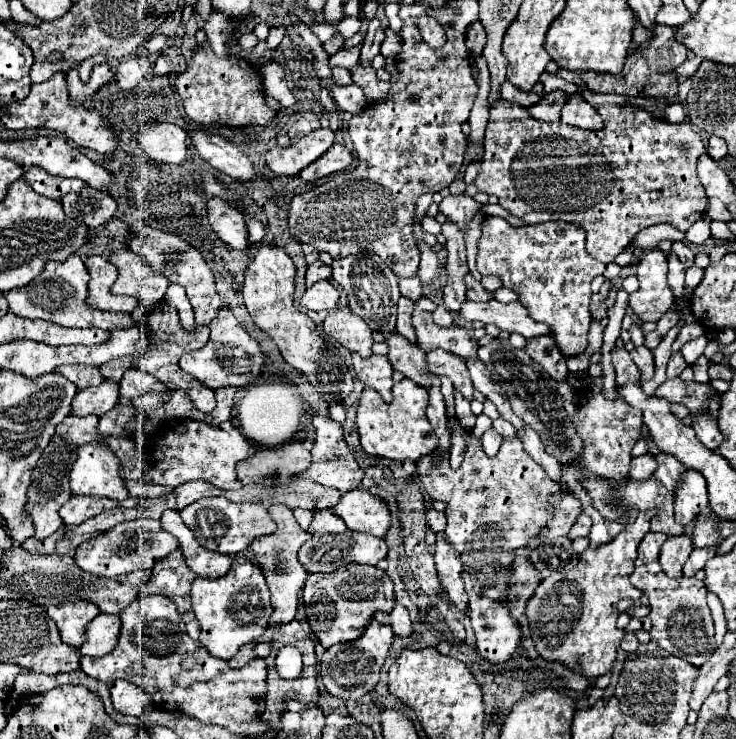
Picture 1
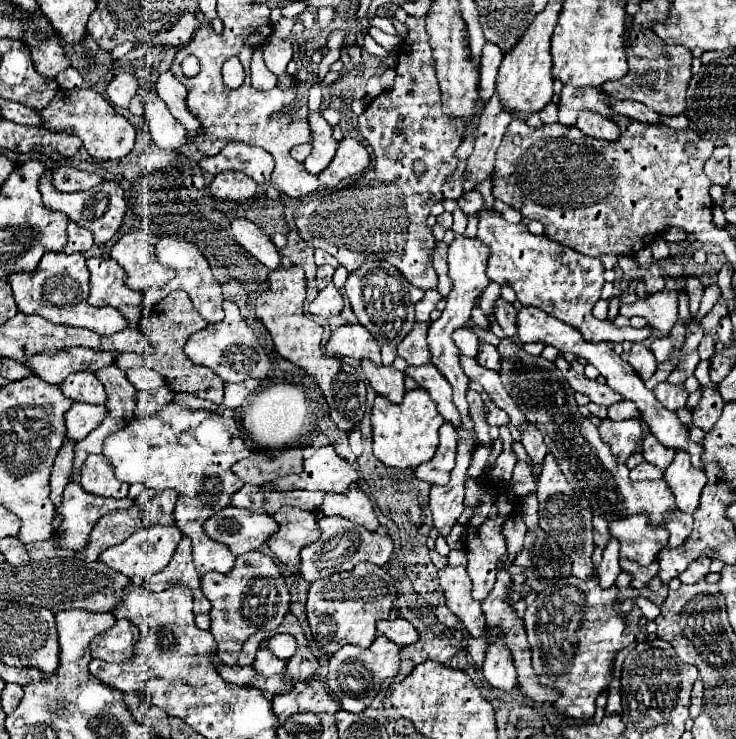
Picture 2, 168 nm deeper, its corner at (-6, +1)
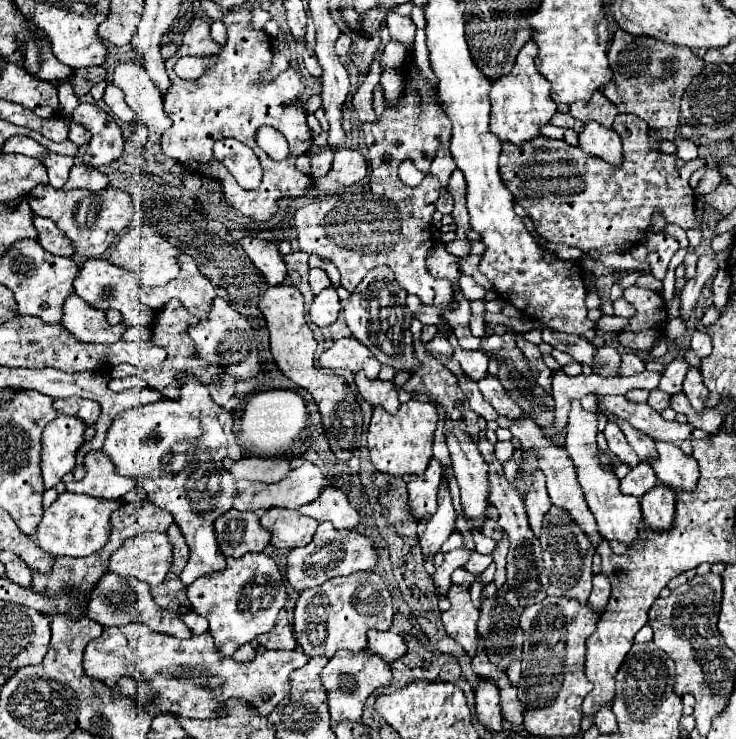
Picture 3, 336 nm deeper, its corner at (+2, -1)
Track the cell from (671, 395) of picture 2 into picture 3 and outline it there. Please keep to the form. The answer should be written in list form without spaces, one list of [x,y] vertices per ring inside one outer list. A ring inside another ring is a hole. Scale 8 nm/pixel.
[[[652,390],[650,392],[650,398],[648,398],[648,404],[656,410],[656,412],[662,412],[670,406],[670,394],[664,394],[662,390]]]

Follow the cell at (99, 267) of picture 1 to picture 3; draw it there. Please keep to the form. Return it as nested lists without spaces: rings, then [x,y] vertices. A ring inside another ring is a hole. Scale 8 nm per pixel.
[[[102,258],[86,260],[82,264],[82,268],[80,268],[80,276],[74,280],[74,290],[82,300],[86,300],[92,308],[98,308],[98,310],[108,310],[108,308],[120,310],[122,312],[122,320],[128,326],[150,324],[152,318],[154,318],[152,316],[154,312],[132,296],[132,292],[138,286],[140,286],[140,278],[136,278],[136,274],[132,274],[132,272],[120,268],[120,266],[114,266],[114,264],[110,264],[108,260],[102,260]]]

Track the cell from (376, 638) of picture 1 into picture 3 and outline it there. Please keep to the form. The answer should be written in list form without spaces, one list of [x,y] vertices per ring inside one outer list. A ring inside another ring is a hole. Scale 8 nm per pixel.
[[[338,650],[322,670],[322,684],[328,694],[328,706],[330,706],[332,720],[336,720],[336,722],[360,720],[366,698],[376,688],[388,686],[390,682],[392,682],[390,664],[384,662],[384,658],[380,658],[378,654],[370,654],[368,650],[362,650],[360,654],[352,654],[348,650]]]

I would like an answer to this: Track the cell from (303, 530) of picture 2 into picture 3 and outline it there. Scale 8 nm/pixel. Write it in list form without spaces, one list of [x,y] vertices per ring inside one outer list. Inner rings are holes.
[[[270,508],[262,518],[262,526],[270,530],[270,544],[278,550],[292,550],[312,540],[318,522],[288,508]]]

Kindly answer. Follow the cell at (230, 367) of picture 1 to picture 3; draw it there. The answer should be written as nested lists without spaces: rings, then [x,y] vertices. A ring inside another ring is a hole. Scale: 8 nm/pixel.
[[[214,298],[208,318],[188,328],[188,336],[194,340],[194,356],[198,360],[220,366],[222,370],[232,374],[232,378],[252,378],[260,372],[254,330],[250,322],[238,310],[234,310],[224,298]]]

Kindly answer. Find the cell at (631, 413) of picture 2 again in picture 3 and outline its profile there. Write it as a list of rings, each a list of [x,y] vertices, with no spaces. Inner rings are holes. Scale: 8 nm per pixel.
[[[610,420],[610,422],[606,424],[604,436],[606,436],[606,440],[608,440],[608,450],[610,450],[612,454],[616,454],[624,464],[636,466],[636,464],[640,462],[640,460],[636,458],[634,450],[630,450],[630,446],[628,446],[628,442],[626,442],[626,438],[624,438],[624,434],[622,434],[622,430],[620,430],[620,426],[618,426],[616,422]]]

